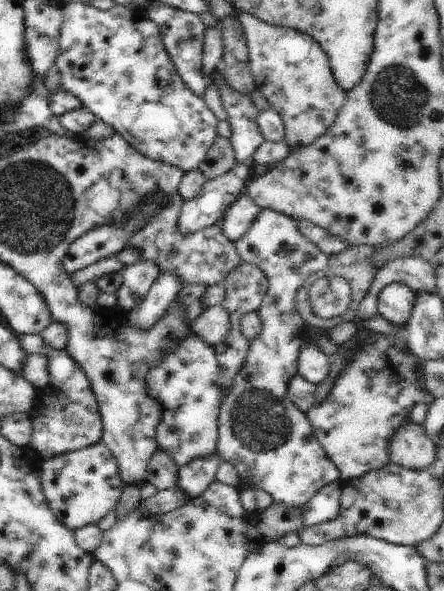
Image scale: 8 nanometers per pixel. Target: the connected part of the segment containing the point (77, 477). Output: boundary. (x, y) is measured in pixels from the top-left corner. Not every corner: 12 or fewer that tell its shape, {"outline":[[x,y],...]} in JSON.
{"outline":[[99,441],[42,460],[49,508],[78,531],[123,494]]}

